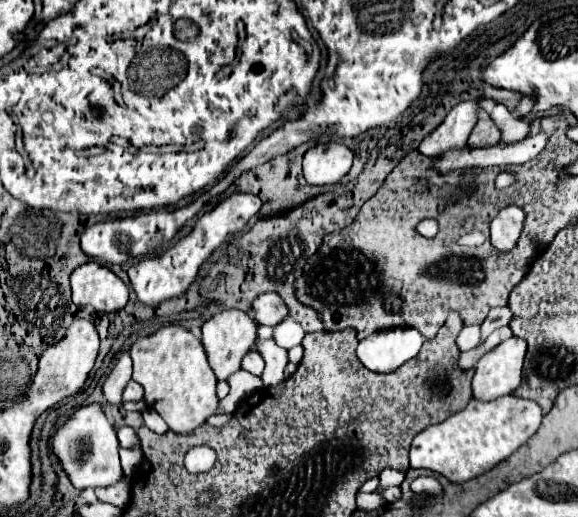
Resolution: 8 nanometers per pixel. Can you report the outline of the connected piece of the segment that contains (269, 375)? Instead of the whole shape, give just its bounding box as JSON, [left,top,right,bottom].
[257,340,287,386]

